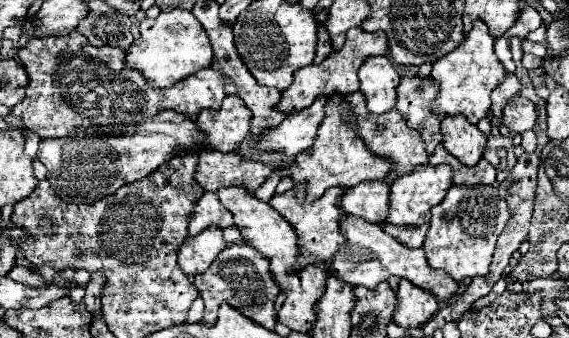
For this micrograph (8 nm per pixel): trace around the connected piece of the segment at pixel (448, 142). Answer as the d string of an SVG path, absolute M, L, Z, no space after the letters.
M448 115L442 121L442 145L460 163L472 167L482 159L486 149L486 135L462 115Z

